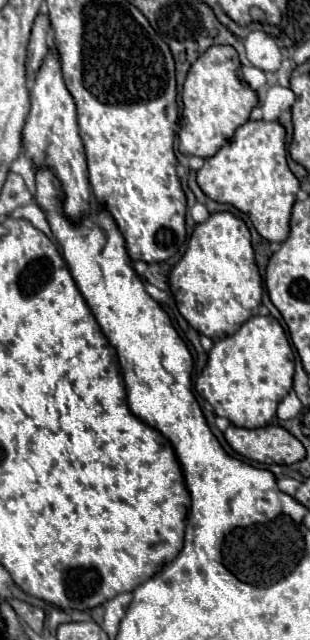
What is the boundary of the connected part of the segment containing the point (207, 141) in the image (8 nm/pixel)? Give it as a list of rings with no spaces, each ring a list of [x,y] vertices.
[[[213,45],[189,69],[183,91],[183,115],[179,129],[179,151],[183,155],[211,157],[241,127],[257,105],[257,93],[243,81],[237,51],[231,45]]]

